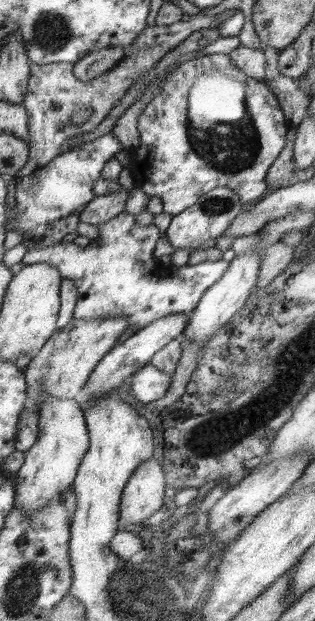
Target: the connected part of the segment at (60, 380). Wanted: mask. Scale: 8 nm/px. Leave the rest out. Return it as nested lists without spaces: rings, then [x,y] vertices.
[[[123,315],[108,319],[72,318],[68,325],[54,331],[50,339],[32,354],[28,369],[23,372],[27,383],[27,396],[17,425],[16,451],[28,451],[38,439],[38,412],[43,401],[43,391],[54,397],[80,399],[89,375],[95,370],[96,364],[114,347],[127,325],[128,318]]]

